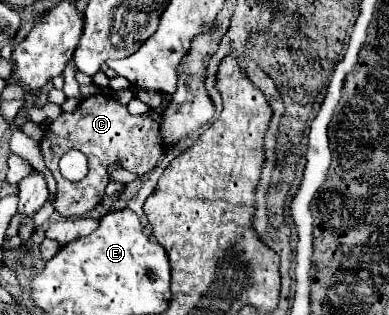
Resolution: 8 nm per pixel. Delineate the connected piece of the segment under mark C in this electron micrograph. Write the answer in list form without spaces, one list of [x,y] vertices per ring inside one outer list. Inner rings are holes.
[[[97,93],[83,99],[77,111],[63,113],[49,123],[49,131],[41,141],[41,153],[57,181],[55,209],[63,217],[81,217],[103,199],[107,187],[107,173],[113,163],[119,163],[123,169],[139,177],[149,173],[157,165],[157,161],[161,159],[161,155],[157,155],[157,121],[151,115],[131,115],[127,107],[113,97]],[[71,149],[79,149],[87,157],[89,165],[89,173],[77,183],[65,179],[59,173],[61,155]]]

